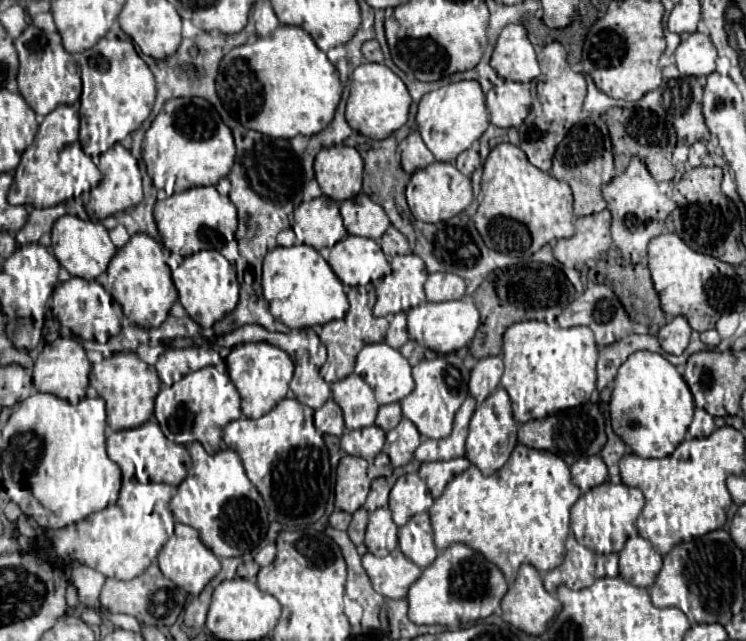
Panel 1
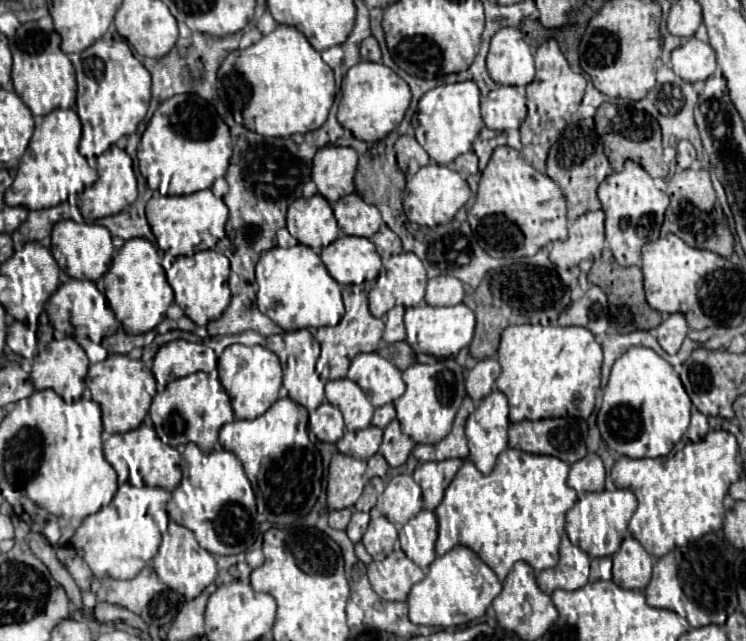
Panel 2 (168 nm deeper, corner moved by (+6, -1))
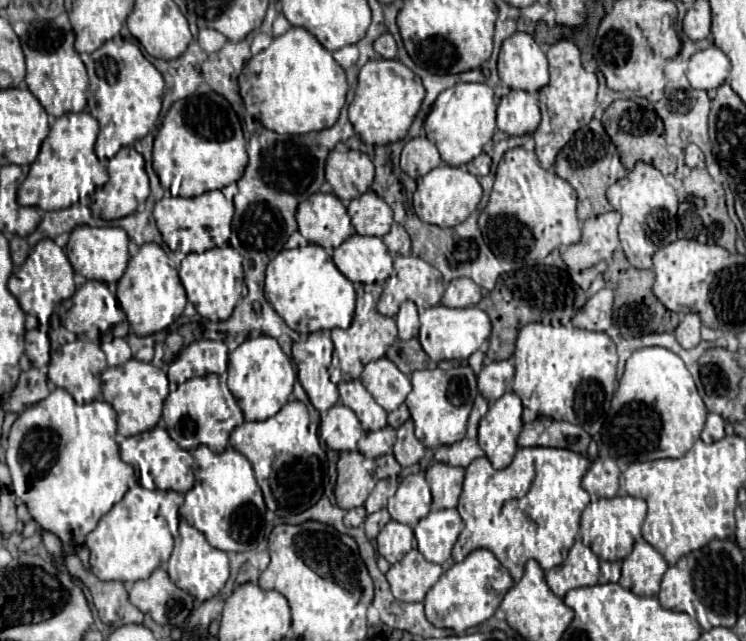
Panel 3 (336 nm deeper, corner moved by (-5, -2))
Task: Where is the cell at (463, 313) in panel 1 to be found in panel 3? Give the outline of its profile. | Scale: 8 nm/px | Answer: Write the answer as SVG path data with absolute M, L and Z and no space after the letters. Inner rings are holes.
M436 305L436 307L420 311L420 323L422 323L420 325L420 343L432 361L468 359L474 351L480 349L480 345L490 337L490 331L492 331L488 315L478 307L450 309L444 305Z

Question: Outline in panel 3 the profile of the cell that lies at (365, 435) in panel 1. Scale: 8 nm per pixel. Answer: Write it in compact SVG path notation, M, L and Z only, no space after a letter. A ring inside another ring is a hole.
M384 427L380 431L372 431L366 433L360 441L358 441L358 451L370 459L376 459L380 455L386 455L392 451L392 445L396 441L396 429L392 427Z

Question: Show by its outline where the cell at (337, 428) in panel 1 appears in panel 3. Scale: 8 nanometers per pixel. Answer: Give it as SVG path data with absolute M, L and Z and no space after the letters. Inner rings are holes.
M334 405L322 415L320 437L334 451L356 451L356 443L362 437L362 427L356 413L346 405Z

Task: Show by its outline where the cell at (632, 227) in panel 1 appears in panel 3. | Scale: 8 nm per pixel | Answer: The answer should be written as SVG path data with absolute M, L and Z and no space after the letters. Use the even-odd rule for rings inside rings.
M638 161L624 179L608 187L606 197L614 211L622 215L618 233L624 255L636 269L652 269L652 255L656 253L656 249L676 241L678 197L674 187L666 183L664 175L654 165Z

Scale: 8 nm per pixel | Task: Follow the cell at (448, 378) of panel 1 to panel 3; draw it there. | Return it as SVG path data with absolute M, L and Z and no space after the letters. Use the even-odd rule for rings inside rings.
M460 365L448 371L442 369L424 369L412 373L412 391L406 397L406 405L416 425L416 437L424 447L442 447L452 445L464 439L466 421L472 411L476 389L476 375L468 365Z

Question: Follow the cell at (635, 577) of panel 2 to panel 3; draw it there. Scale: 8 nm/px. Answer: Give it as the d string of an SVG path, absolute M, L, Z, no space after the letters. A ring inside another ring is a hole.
M646 541L636 543L634 551L622 563L622 577L618 583L636 595L656 595L666 569L668 563L652 545Z

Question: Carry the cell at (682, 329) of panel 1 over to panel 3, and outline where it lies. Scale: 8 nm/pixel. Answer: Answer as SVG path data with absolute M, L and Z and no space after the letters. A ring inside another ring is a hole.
M686 313L680 325L676 327L674 335L684 349L694 349L700 343L700 327L702 327L700 317L696 313Z

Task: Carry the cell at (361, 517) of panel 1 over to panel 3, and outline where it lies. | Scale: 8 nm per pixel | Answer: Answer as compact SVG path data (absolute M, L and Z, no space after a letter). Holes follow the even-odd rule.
M376 511L376 513L368 515L368 517L366 517L366 523L364 523L364 527L366 527L366 537L368 537L368 539L374 539L374 537L380 533L380 527L382 527L384 523L388 523L384 511Z

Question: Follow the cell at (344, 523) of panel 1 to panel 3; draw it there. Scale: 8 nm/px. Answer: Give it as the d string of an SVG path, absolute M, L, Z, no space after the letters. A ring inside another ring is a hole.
M356 507L356 509L350 509L346 515L344 515L344 525L348 527L360 527L366 519L366 509L364 507Z

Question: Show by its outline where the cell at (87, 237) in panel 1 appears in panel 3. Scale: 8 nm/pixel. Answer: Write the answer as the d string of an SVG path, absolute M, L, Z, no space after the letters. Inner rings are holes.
M76 227L66 245L66 255L74 271L84 275L86 279L94 279L102 283L116 283L122 277L130 259L128 243L130 239L126 231L120 227Z

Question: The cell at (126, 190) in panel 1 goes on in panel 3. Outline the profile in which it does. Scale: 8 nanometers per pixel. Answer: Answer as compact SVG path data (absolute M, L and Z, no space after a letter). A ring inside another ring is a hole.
M122 147L116 157L110 159L108 163L108 183L104 187L100 187L91 197L91 212L96 219L104 219L104 221L112 221L112 219L120 219L126 217L130 213L136 211L136 207L140 203L146 201L150 189L148 189L148 175L144 171L144 157L134 149L134 147Z

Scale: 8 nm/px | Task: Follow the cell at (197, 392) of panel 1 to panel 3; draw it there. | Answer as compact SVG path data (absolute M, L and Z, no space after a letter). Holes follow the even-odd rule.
M214 373L206 377L194 377L192 381L178 385L178 389L166 397L166 409L162 413L166 413L164 423L170 437L188 451L196 449L198 445L208 445L214 453L222 453L228 445L232 429L244 423L242 411L228 389L225 376Z

